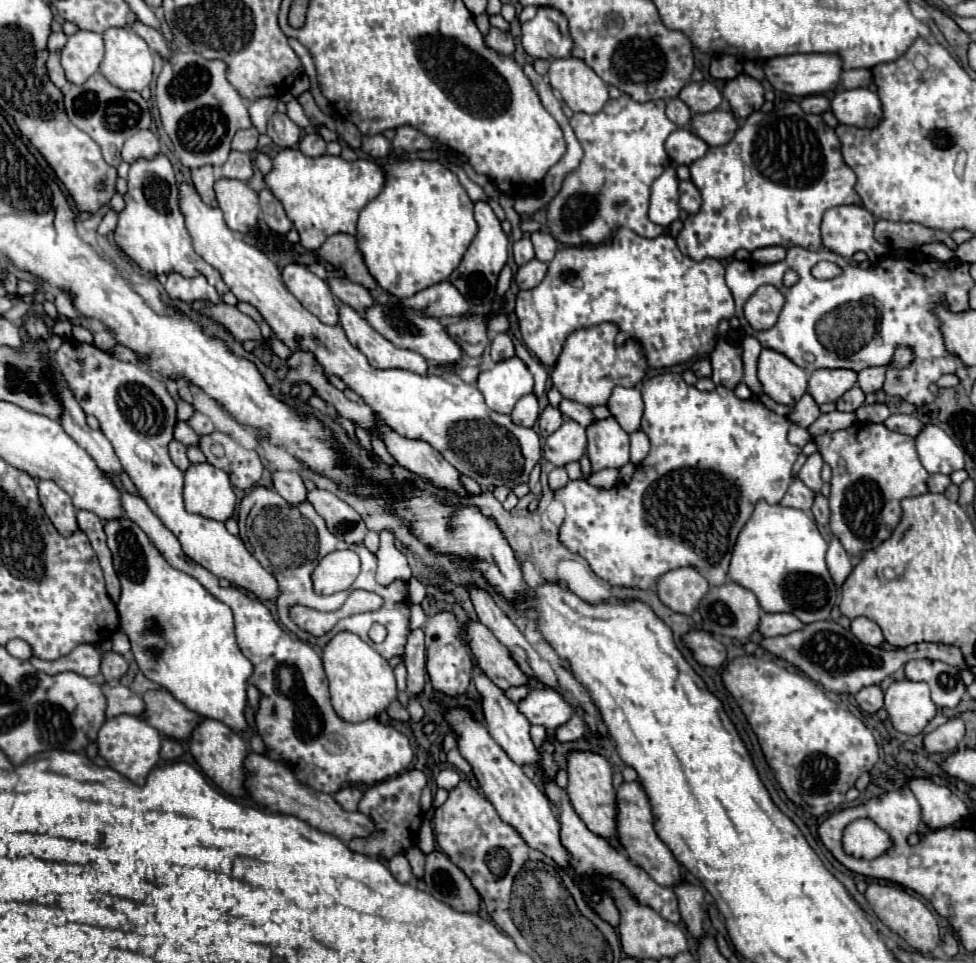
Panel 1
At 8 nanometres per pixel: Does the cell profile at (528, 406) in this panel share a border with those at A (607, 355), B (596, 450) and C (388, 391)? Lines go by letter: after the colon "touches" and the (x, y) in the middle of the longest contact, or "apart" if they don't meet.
A: apart
B: apart
C: touches (518, 424)

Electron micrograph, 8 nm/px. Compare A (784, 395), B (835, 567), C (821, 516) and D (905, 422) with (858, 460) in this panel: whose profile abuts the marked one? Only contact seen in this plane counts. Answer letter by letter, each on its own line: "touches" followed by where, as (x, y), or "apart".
A: apart
B: touches (843, 545)
C: touches (829, 512)
D: touches (896, 431)

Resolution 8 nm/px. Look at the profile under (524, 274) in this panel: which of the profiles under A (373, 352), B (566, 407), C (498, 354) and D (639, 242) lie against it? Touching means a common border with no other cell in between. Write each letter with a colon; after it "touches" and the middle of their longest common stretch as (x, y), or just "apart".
A: apart
B: apart
C: apart
D: touches (540, 282)

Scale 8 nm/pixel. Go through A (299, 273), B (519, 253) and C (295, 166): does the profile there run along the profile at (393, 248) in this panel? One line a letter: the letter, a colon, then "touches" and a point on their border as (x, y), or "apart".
A: apart
B: apart
C: touches (371, 201)

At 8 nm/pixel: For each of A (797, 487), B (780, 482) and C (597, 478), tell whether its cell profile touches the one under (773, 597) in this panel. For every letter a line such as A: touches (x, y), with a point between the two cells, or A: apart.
A: touches (794, 507)
B: touches (742, 528)
C: apart

